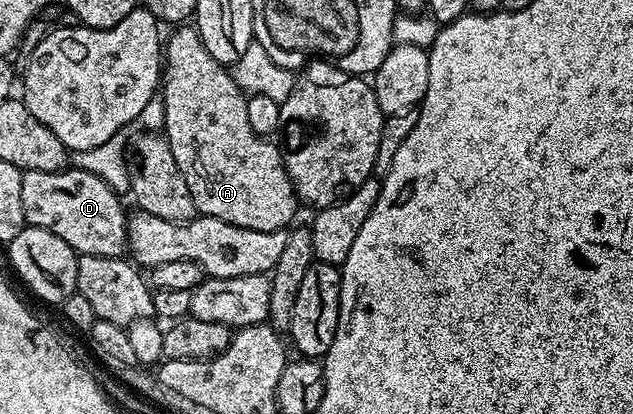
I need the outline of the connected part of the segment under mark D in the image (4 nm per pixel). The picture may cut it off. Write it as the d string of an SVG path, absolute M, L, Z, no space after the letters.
M68 168L58 170L57 172L37 172L36 170L22 171L23 179L21 180L21 208L23 209L23 220L26 225L36 226L37 228L45 228L49 232L53 232L53 236L61 236L61 240L65 240L65 244L69 244L69 248L73 248L75 253L88 254L89 256L101 256L102 258L118 258L127 250L127 220L128 211L123 211L123 206L119 203L120 195L113 188L109 188L109 184L105 184L105 180L101 180L101 176L93 176L93 172L81 170L78 168Z

